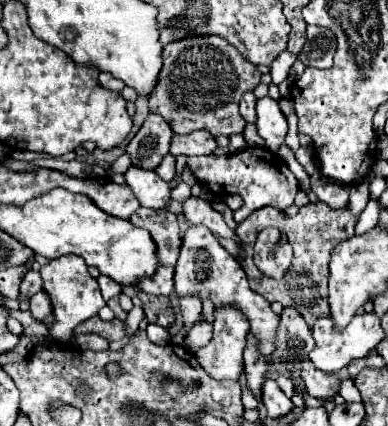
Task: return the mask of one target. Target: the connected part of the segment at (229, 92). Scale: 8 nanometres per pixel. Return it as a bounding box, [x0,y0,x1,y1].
[148,37,260,135]

